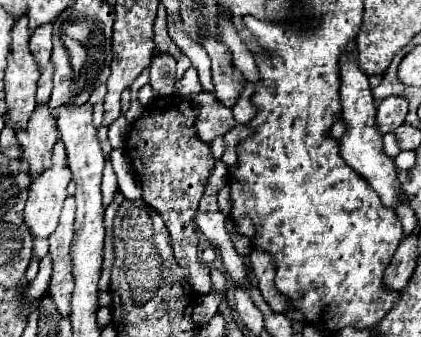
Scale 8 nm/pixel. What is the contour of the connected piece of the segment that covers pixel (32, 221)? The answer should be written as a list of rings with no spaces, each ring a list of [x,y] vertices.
[[[63,142],[53,146],[53,164],[45,170],[31,186],[29,198],[23,210],[23,222],[31,230],[33,238],[49,238],[59,222],[59,212],[67,196],[67,184],[71,180],[71,170],[67,164],[67,154]]]

